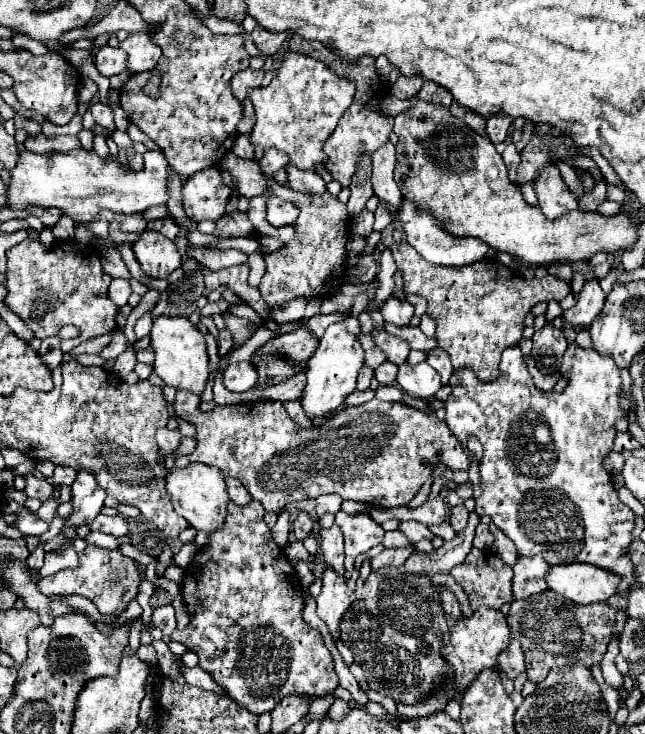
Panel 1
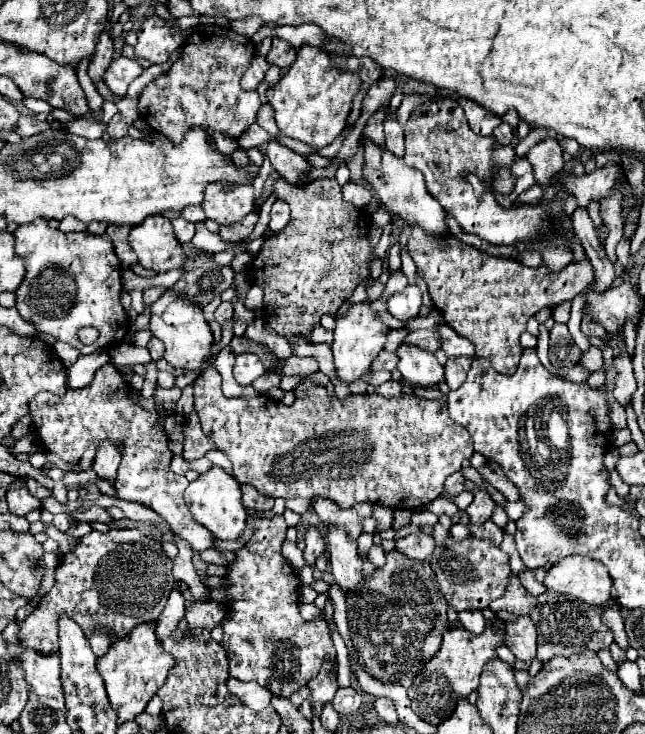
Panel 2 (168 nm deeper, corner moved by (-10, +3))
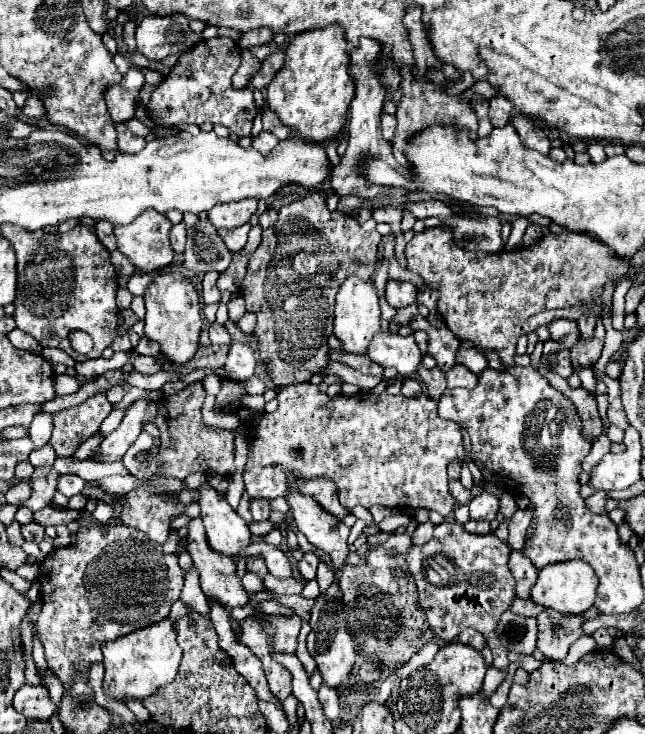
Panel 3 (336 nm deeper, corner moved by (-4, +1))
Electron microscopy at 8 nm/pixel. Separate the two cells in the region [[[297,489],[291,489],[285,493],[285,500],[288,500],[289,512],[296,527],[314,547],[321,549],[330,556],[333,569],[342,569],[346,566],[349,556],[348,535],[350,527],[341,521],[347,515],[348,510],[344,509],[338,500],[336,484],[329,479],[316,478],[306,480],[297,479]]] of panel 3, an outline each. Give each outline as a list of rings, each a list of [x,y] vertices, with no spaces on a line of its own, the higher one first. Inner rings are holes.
[[[304,478],[297,479],[297,490],[302,494],[307,494],[315,501],[319,502],[322,509],[327,510],[327,513],[331,513],[340,520],[344,519],[348,513],[348,510],[344,509],[338,500],[336,484],[329,479],[316,478],[306,480]]]
[[[289,488],[285,500],[288,500],[289,512],[296,527],[306,535],[310,544],[330,556],[332,568],[342,569],[346,566],[351,528],[344,525],[340,518],[322,509],[315,498],[297,489]]]

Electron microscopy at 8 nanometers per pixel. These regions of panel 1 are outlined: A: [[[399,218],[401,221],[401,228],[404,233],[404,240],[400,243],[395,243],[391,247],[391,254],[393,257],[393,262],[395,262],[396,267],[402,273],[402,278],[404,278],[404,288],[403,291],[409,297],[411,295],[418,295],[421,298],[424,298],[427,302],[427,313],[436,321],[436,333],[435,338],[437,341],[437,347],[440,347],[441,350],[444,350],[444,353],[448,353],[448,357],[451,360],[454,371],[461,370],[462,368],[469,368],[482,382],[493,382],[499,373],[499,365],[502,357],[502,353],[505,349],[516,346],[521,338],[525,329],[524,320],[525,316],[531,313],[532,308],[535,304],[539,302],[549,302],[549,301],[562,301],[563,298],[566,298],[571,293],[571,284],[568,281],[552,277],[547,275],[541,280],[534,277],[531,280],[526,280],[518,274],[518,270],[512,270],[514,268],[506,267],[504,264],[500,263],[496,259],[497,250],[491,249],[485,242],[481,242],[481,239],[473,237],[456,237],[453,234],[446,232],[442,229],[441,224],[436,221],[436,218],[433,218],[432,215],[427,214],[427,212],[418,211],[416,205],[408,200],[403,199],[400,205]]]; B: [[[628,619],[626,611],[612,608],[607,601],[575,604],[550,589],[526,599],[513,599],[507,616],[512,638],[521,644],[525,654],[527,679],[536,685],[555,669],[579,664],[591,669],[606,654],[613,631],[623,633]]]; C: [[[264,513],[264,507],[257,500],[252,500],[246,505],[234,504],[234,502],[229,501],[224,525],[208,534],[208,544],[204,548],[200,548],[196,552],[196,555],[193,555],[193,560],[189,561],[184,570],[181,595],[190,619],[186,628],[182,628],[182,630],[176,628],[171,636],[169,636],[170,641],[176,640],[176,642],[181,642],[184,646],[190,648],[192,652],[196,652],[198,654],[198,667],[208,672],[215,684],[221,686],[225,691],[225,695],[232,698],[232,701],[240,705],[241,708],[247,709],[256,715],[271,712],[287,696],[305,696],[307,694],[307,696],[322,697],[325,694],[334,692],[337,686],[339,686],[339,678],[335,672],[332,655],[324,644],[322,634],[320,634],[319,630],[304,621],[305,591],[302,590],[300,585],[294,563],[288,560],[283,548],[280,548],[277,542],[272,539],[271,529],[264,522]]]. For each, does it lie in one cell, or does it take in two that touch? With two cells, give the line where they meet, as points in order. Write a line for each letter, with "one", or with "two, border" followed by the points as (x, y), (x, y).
A: two, border (403, 240), (411, 245), (422, 257), (438, 265), (463, 265), (479, 259), (495, 258)
B: one
C: one

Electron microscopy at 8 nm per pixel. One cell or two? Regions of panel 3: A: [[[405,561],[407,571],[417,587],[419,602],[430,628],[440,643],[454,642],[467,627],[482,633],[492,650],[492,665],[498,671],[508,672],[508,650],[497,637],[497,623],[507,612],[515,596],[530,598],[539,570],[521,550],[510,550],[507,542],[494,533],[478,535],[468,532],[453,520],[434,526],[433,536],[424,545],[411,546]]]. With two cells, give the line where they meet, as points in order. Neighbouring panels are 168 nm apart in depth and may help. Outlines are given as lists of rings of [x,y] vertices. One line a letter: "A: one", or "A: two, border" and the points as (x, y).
A: two, border (511, 550), (508, 555), (508, 568), (515, 582), (515, 595)

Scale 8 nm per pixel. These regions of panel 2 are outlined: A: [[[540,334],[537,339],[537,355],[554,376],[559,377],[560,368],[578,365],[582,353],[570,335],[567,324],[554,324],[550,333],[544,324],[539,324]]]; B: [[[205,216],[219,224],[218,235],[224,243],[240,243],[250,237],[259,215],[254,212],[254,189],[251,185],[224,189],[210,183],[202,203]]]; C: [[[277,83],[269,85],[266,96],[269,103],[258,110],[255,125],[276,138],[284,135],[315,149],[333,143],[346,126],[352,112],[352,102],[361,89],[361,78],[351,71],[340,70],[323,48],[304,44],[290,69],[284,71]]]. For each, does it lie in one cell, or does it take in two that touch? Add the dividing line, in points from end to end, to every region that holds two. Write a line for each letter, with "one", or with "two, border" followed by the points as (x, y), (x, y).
A: two, border (549, 333), (548, 358), (558, 369)
B: two, border (253, 212), (249, 212), (235, 222), (219, 224)
C: two, border (268, 104), (274, 111), (274, 120), (280, 134)

